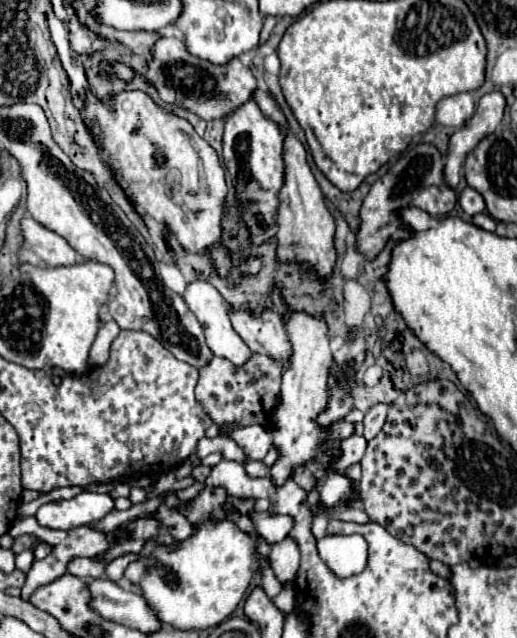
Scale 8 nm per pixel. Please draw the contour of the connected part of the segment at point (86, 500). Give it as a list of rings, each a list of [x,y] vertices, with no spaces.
[[[82,492],[70,500],[48,502],[36,512],[36,520],[40,526],[54,530],[68,530],[80,524],[98,522],[114,508],[114,500],[110,494],[94,494]]]

